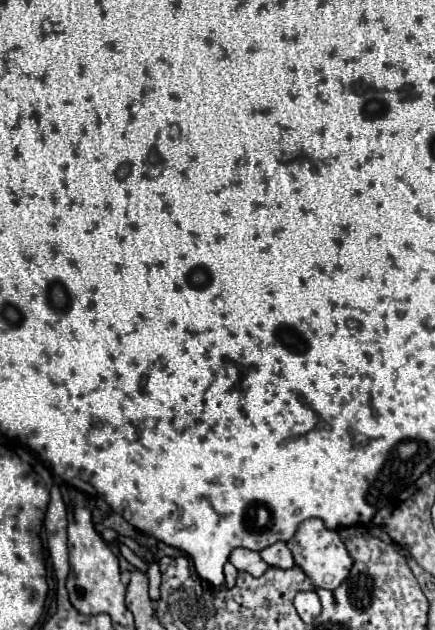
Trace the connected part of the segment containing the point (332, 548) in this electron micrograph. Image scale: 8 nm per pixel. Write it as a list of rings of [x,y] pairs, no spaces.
[[[306,519],[296,529],[294,537],[286,541],[286,545],[292,551],[294,565],[312,581],[312,585],[316,585],[316,589],[336,589],[352,569],[352,555],[348,553],[338,531],[328,529],[320,519]]]

